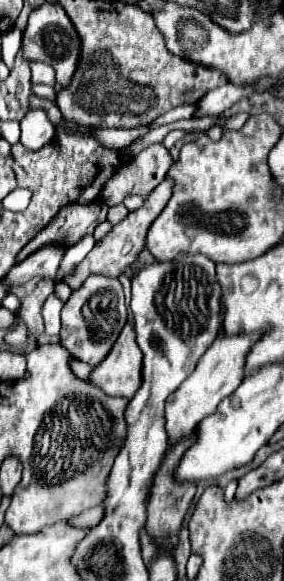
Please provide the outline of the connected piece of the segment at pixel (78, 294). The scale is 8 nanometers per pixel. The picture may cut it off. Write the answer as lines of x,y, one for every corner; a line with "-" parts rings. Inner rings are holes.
91,276
79,290
71,294
71,298
65,302
65,308
61,312
61,344
77,358
87,362
89,366
95,366
95,362
101,362
107,352
111,350
115,338
119,336
119,330
127,322
127,310
125,310
125,296
123,286
119,278
111,276

